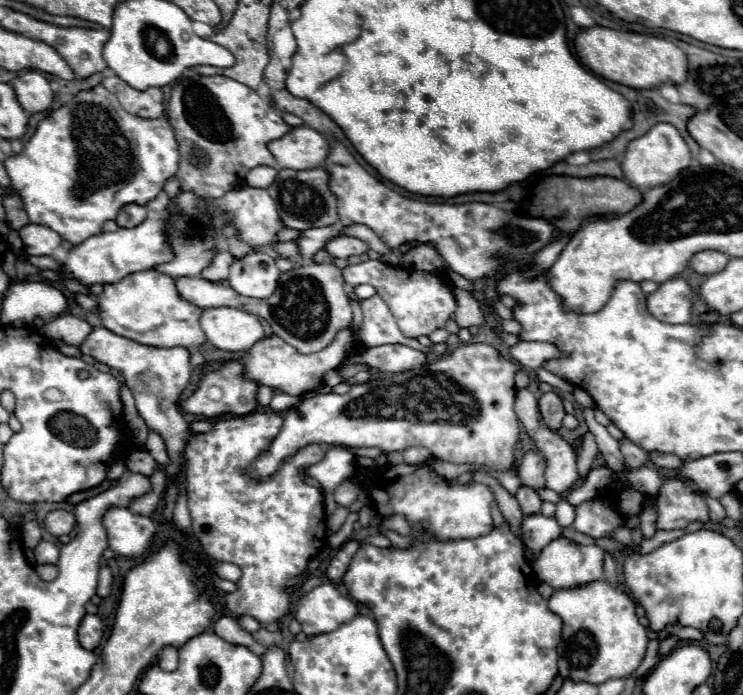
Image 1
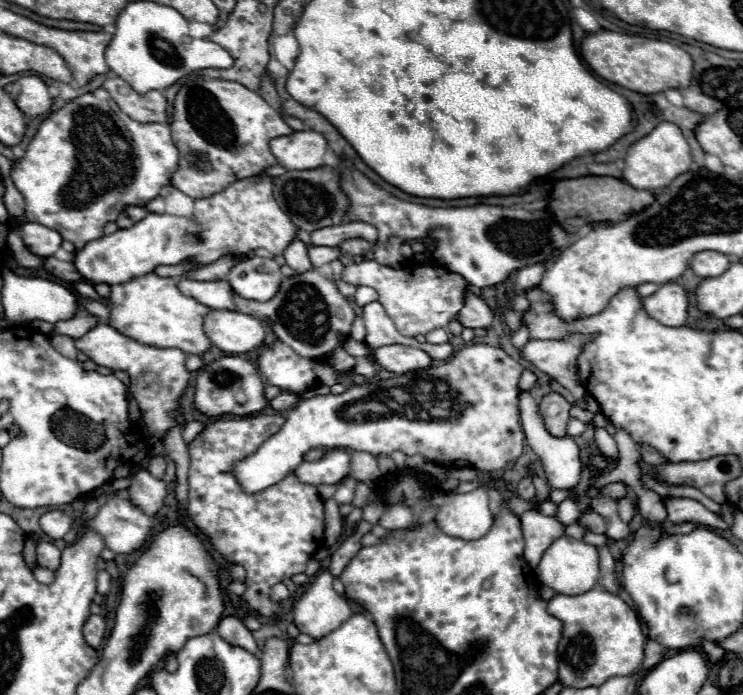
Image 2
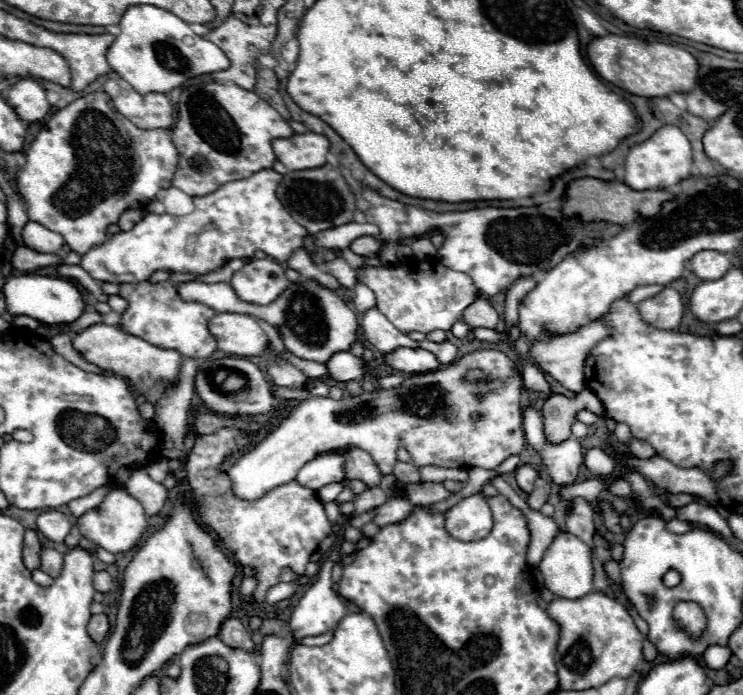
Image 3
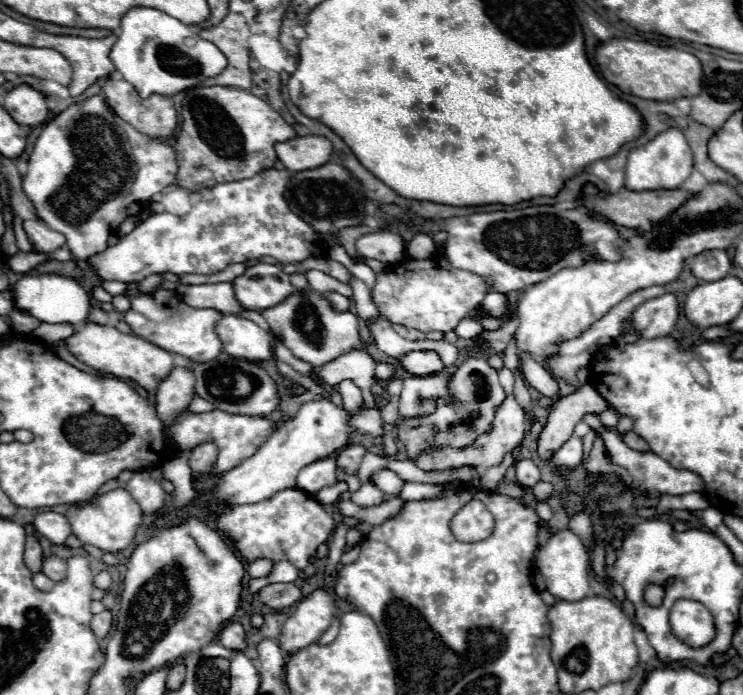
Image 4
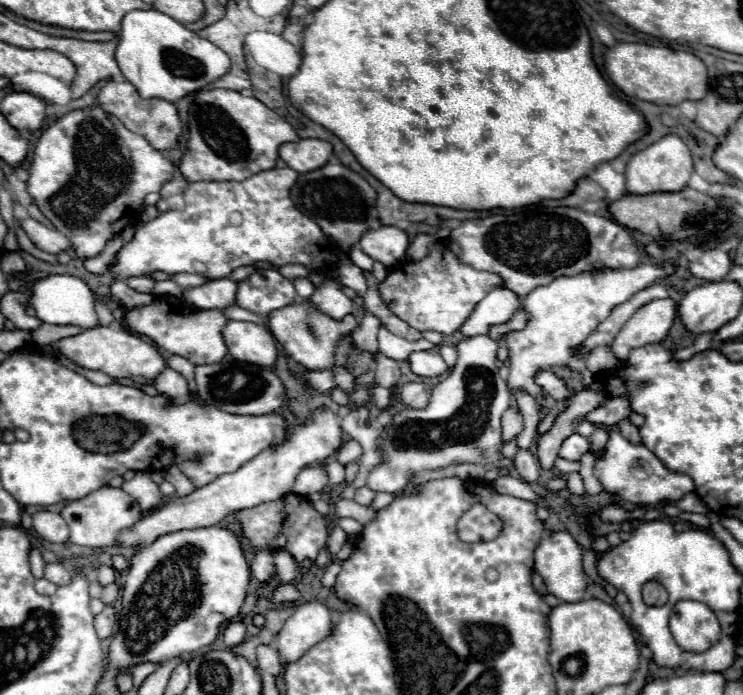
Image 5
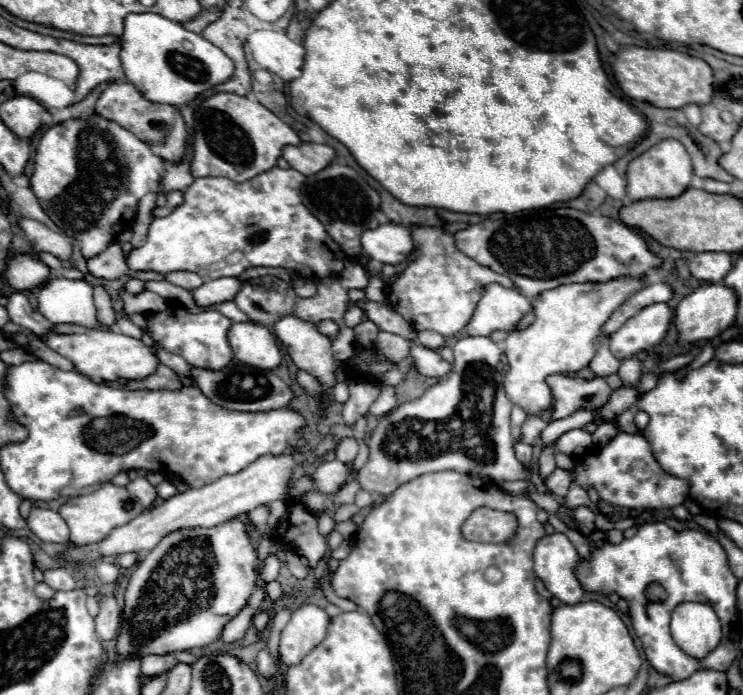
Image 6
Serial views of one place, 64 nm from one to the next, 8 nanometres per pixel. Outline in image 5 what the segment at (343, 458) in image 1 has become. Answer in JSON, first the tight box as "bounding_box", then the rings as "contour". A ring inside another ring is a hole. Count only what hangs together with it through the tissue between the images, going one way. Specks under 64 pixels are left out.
{"bounding_box":[292,466,326,496],"contour":[[[310,466],[310,468],[304,468],[296,476],[294,486],[292,486],[292,494],[306,496],[306,494],[312,494],[312,492],[318,492],[318,490],[324,490],[324,488],[326,488],[324,468],[322,466]]]}

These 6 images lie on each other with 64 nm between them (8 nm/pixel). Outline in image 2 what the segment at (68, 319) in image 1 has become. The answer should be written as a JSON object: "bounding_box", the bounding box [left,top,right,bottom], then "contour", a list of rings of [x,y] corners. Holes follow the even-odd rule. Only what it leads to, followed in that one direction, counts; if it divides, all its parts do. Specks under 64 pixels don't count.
{"bounding_box":[56,312,98,338],"contour":[[[80,312],[76,314],[72,320],[64,320],[64,322],[58,322],[56,324],[56,334],[64,334],[64,336],[70,336],[70,338],[80,338],[84,336],[90,328],[94,328],[98,324],[98,318],[88,314],[88,312]]]}

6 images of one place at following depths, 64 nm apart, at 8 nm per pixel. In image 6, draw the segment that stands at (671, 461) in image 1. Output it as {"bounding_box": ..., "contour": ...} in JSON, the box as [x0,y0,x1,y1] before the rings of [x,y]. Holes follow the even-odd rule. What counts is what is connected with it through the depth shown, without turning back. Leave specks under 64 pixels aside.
{"bounding_box":[616,410,638,432],"contour":[[[624,410],[622,414],[618,414],[616,422],[618,422],[622,432],[638,432],[638,428],[634,424],[634,412],[632,410]]]}

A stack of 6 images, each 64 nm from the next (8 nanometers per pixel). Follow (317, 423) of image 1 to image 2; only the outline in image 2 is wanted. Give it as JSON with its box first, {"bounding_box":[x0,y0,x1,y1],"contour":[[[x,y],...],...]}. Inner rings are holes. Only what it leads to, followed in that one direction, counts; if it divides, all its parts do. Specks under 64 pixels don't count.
{"bounding_box":[234,344,524,494],"contour":[[[488,344],[464,346],[448,362],[440,362],[420,372],[408,372],[402,376],[392,376],[384,382],[370,382],[362,386],[352,386],[344,394],[312,396],[300,400],[298,406],[290,408],[286,414],[284,426],[270,436],[252,456],[236,462],[234,476],[246,494],[258,494],[292,474],[304,460],[306,452],[312,448],[346,448],[346,450],[364,450],[370,452],[380,466],[380,472],[386,476],[396,470],[392,452],[400,450],[406,456],[420,454],[426,462],[434,462],[446,468],[478,468],[490,470],[496,478],[504,474],[508,460],[516,460],[524,448],[524,430],[520,424],[520,388],[518,380],[524,366],[510,358],[502,348]]]}

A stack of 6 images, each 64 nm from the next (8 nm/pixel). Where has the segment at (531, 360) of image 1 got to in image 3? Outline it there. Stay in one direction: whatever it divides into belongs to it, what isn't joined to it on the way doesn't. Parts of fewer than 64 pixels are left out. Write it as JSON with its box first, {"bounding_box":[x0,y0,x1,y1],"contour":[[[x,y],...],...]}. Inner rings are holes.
{"bounding_box":[530,320,612,392],"contour":[[[596,320],[596,322],[590,322],[586,324],[584,328],[576,330],[574,334],[564,334],[564,336],[556,336],[552,338],[550,342],[536,342],[532,344],[530,352],[536,360],[536,364],[546,372],[550,374],[554,380],[558,380],[562,386],[566,386],[568,390],[572,392],[580,392],[584,388],[584,362],[586,362],[586,356],[590,354],[590,350],[602,342],[604,338],[608,338],[612,334],[612,326],[604,320]]]}

